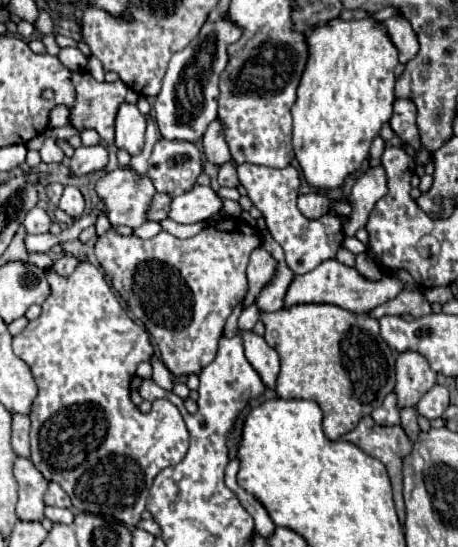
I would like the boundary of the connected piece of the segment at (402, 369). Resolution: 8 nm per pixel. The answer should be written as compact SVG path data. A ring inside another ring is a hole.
M399 353L397 363L397 385L395 393L399 407L415 407L419 399L435 385L437 373L427 365L427 359L419 353Z

